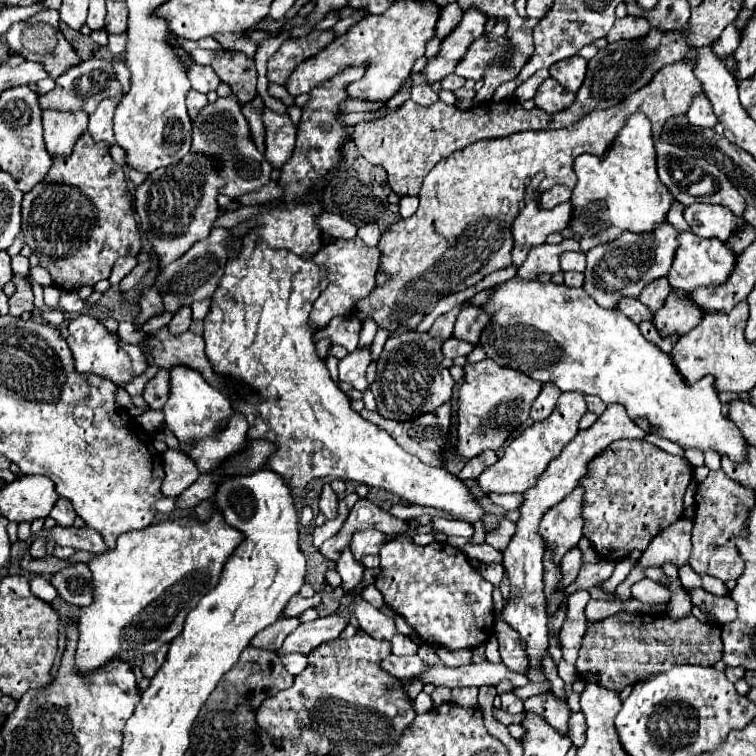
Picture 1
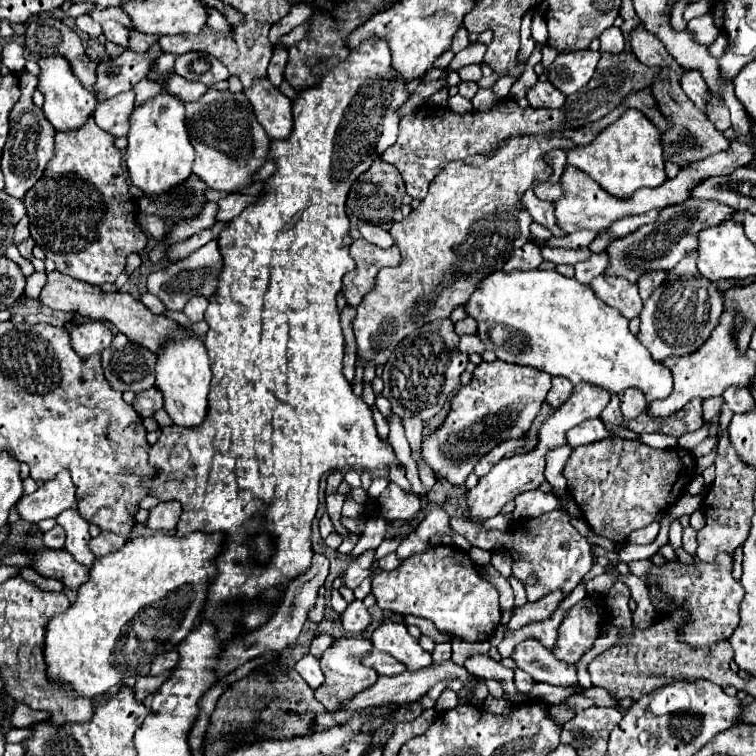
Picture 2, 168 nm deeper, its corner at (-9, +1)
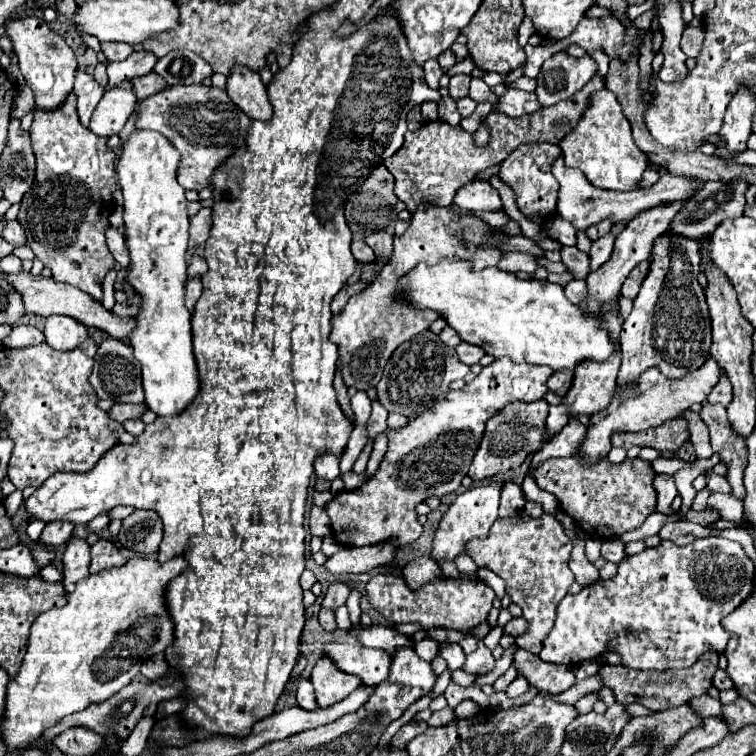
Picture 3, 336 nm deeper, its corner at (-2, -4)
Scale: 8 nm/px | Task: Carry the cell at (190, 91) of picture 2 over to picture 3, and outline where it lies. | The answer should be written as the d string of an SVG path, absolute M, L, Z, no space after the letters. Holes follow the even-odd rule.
M148 73L146 77L136 77L134 81L134 93L138 99L146 99L146 97L152 97L160 91L166 91L170 85L166 81L162 81L162 77L158 77L158 73Z

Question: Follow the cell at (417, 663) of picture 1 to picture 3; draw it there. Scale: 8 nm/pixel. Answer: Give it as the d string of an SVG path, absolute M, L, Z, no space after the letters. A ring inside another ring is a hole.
M330 643L324 651L344 673L360 677L366 685L382 683L390 673L390 655L358 643Z

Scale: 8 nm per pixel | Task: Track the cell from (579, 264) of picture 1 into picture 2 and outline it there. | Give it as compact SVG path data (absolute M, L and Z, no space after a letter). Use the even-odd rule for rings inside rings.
M543 248L543 258L553 264L577 264L579 260L587 260L591 256L589 248L569 250L569 248Z

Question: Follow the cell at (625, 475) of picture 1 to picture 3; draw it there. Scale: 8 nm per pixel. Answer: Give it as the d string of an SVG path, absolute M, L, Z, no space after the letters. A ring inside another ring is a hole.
M582 457L548 459L536 471L534 479L544 489L558 497L562 511L566 511L576 525L592 539L612 539L626 531L632 531L644 523L644 519L656 511L652 463L640 457L612 463L602 457L598 463L586 463Z

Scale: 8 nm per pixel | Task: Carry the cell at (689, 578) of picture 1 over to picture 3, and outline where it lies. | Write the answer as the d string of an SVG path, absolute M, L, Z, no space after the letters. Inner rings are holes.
M721 518L713 523L713 525L706 525L706 527L704 527L704 525L698 525L698 523L692 523L692 521L668 521L668 523L660 529L658 537L660 537L660 539L670 539L672 543L678 543L678 545L688 545L688 543L692 543L694 539L714 535L715 530L736 527L735 524Z

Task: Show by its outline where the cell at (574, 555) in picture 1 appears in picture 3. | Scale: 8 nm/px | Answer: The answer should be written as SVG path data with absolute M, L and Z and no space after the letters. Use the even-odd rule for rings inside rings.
M514 617L514 619L510 619L510 621L506 623L504 633L506 633L506 635L512 635L512 637L518 637L518 635L522 635L526 629L528 629L528 625L526 625L524 617Z

